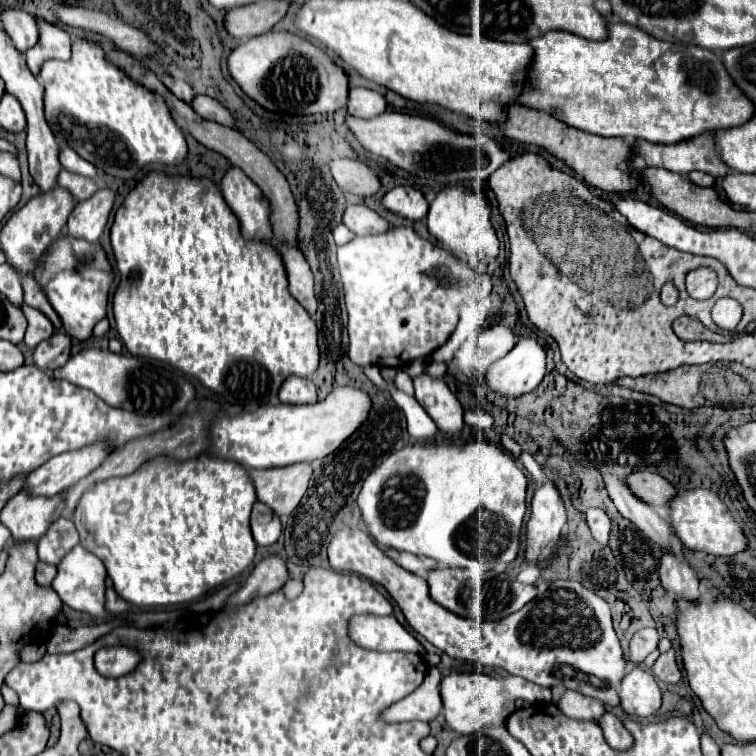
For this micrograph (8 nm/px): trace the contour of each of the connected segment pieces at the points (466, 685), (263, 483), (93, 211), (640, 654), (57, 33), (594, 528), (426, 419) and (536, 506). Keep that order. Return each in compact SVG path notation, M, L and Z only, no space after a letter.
M451 673L451 675L441 679L439 689L441 689L441 699L443 699L445 721L459 735L469 735L469 733L473 735L475 731L503 725L507 721L507 717L515 711L515 699L519 695L521 695L521 699L525 699L529 703L551 703L551 689L545 689L545 687L539 687L539 685L533 685L529 681L515 679L515 677L511 677L511 679L493 679L493 677L483 675L483 673Z
M293 463L289 467L249 469L257 499L269 505L277 515L289 515L299 505L311 479L309 463Z
M109 187L97 189L89 199L79 201L75 205L75 209L69 215L65 233L79 239L87 239L91 243L99 241L109 219L109 213L113 209L113 201L115 193Z
M653 627L639 629L639 631L633 635L633 639L631 639L631 661L633 661L633 663L643 663L643 659L645 659L653 649L657 649L657 643L659 643L657 629L653 629Z
M35 17L37 21L37 27L41 31L39 35L39 41L37 41L37 47L31 47L27 53L25 53L25 59L29 61L29 69L33 71L33 75L37 75L41 63L45 59L69 59L71 55L71 37L65 29L41 19L41 17Z
M593 507L593 509L587 509L585 517L587 517L587 525L589 525L593 537L595 537L599 543L607 543L607 539L609 539L609 529L611 529L611 521L609 521L609 517L605 515L605 511Z
M385 379L387 385L389 385L389 393L393 397L393 401L397 403L397 407L401 407L401 411L405 413L407 417L407 427L409 427L409 433L411 437L415 439L421 439L421 441L427 441L427 439L433 439L437 435L437 427L433 423L433 419L425 413L425 409L417 403L415 397L403 393L393 379Z
M545 479L531 501L531 519L527 523L527 553L529 561L539 561L541 551L559 539L567 523L563 499L551 479Z

